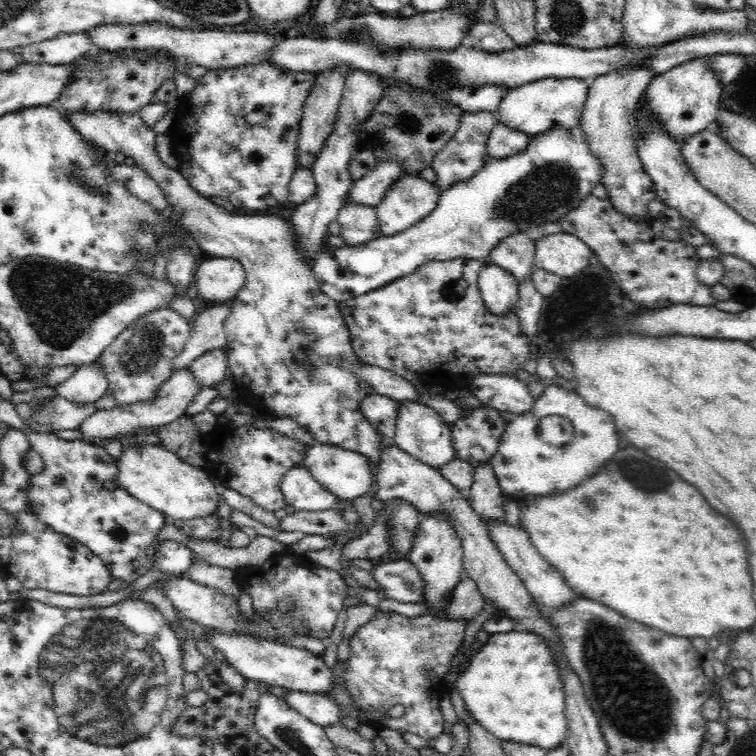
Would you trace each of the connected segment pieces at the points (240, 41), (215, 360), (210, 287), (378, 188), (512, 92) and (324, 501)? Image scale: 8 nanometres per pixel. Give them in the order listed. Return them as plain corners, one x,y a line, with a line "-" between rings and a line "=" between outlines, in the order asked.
162,23
102,24
84,30
84,34
91,39
94,48
108,51
121,49
164,51
185,66
202,66
207,70
231,69
246,66
250,63
269,62
269,56
272,56
274,48
281,41
281,37
271,36
261,29
256,31
252,28
174,28
173,26
162,25
=
216,349
199,356
188,367
200,389
214,387
226,376
228,360
223,349
=
206,258
196,270
195,284
204,300
230,300
246,284
244,267
234,258
=
379,162
374,170
366,173
366,176
351,180
344,198
344,205
358,203
368,207
376,206
384,198
390,184
394,184
400,178
400,174
406,174
406,172
409,172
408,168
402,167
400,163
=
545,78
510,89
498,105
498,123
524,134
534,135
549,130
571,129
581,124
590,81
578,78
=
304,466
292,468
282,477
282,494
287,505
294,506
296,511
332,510
343,516
347,508
355,506
353,501
342,501
324,489

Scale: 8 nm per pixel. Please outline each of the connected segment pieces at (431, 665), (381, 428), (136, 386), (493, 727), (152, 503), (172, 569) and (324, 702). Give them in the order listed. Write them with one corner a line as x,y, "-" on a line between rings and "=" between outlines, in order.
379,608
375,616
358,629
349,642
349,661
340,674
340,679
344,681
354,706
358,706
364,713
381,712
384,716
396,704
402,704
405,710
401,718
379,720
379,725
372,724
376,732
390,729
401,735
412,733
428,742
444,734
445,720
440,711
440,701
445,694
449,693
444,676
448,672
452,656
462,646
464,632
465,626
462,619
446,622
431,614
410,618
=
372,392
358,400
358,409
362,417
374,427
376,433
387,439
394,437
398,412
398,405
394,399
=
173,308
150,311
148,314
140,317
138,322
123,330
97,358
97,364
103,366
107,376
109,384
107,392
116,398
118,404
134,404
134,402
152,400
158,394
160,385
170,376
172,372
170,362
182,350
190,333
190,320
182,317
=
514,629
489,634
468,668
454,682
466,711
500,742
516,742
552,750
565,742
568,725
564,716
564,692
554,657
542,637
=
139,446
123,450
122,458
118,459
118,486
138,501
158,510
164,517
172,517
174,521
192,521
198,518
217,516
222,491
215,486
206,472
178,459
177,454
160,447
=
164,540
154,544
156,568
170,576
187,576
194,554
186,545
174,540
=
285,690
280,696
280,700
286,702
286,705
297,710
304,718
310,719
318,726
330,726
330,724
339,724
340,710
338,706
328,697
324,697
320,693
302,692
301,690

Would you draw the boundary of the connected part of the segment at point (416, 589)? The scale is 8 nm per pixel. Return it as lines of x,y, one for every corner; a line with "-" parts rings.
396,559
374,567
371,575
382,589
381,597
398,602
425,603
426,586
421,572
409,559

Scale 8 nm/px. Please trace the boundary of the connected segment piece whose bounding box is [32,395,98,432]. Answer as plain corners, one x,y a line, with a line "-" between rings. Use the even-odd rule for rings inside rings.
56,395
45,407
32,414
36,424
46,424
53,432
76,430
98,408
95,402
70,402

